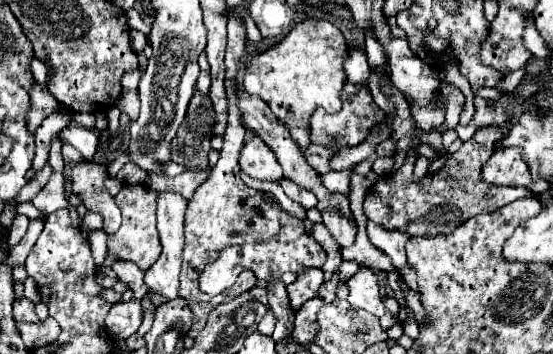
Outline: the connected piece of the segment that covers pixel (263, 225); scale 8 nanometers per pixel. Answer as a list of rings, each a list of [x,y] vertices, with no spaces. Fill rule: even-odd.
[[[238,17],[228,19],[228,47],[226,47],[226,93],[228,93],[228,129],[224,133],[224,147],[220,151],[220,159],[216,167],[210,171],[210,177],[194,191],[194,197],[188,203],[186,211],[186,245],[184,245],[184,259],[182,259],[182,271],[180,271],[180,287],[178,295],[188,301],[188,307],[192,309],[191,338],[198,334],[198,329],[206,325],[206,317],[212,309],[210,303],[206,303],[206,295],[198,289],[198,277],[206,263],[214,261],[218,253],[226,245],[234,243],[258,243],[258,241],[268,241],[268,237],[274,237],[280,229],[280,215],[282,209],[280,205],[274,205],[270,201],[262,199],[262,191],[250,189],[244,185],[240,179],[240,165],[238,165],[238,155],[244,145],[244,135],[246,129],[240,121],[240,111],[238,111],[238,97],[234,93],[234,79],[238,73],[238,61],[244,53],[244,43],[246,43],[246,29]]]

